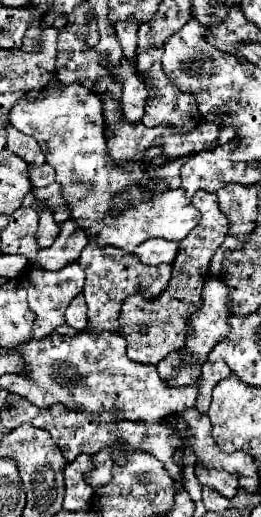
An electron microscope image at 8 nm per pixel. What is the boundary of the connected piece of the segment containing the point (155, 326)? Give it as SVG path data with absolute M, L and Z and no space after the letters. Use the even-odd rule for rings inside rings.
M199 191L195 195L193 205L199 209L201 221L193 233L189 233L183 241L179 241L179 251L173 261L173 273L167 291L163 291L159 297L153 299L147 299L143 293L135 293L133 297L127 297L127 301L121 307L119 323L121 323L121 333L127 339L127 355L131 361L157 365L171 351L179 351L187 341L187 333L191 331L189 317L203 305L201 291L209 275L211 259L219 249L219 245L223 243L225 233L229 231L229 219L223 217L215 193ZM141 329L147 331L141 333Z

